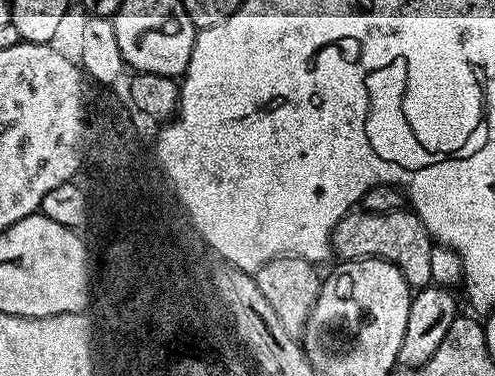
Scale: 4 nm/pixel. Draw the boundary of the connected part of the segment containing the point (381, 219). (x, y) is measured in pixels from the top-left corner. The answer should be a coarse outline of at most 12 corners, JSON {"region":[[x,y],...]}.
{"region":[[413,210],[349,211],[330,235],[342,261],[394,263],[431,286],[435,244]]}

